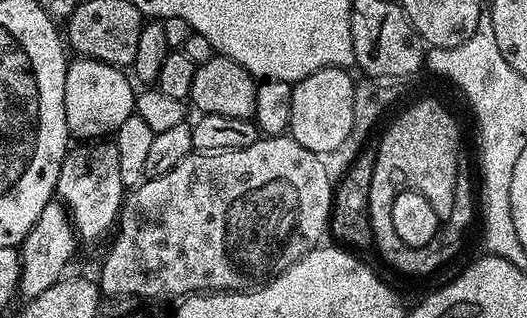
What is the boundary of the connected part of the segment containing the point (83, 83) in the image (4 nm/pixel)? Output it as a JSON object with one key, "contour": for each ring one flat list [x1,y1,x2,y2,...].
{"contour":[[81,56,69,60,69,69,65,79,65,117,70,133,77,138,105,138,116,133,123,122,135,112,135,87,134,81,122,69,116,68,102,60,93,60,90,56]]}

